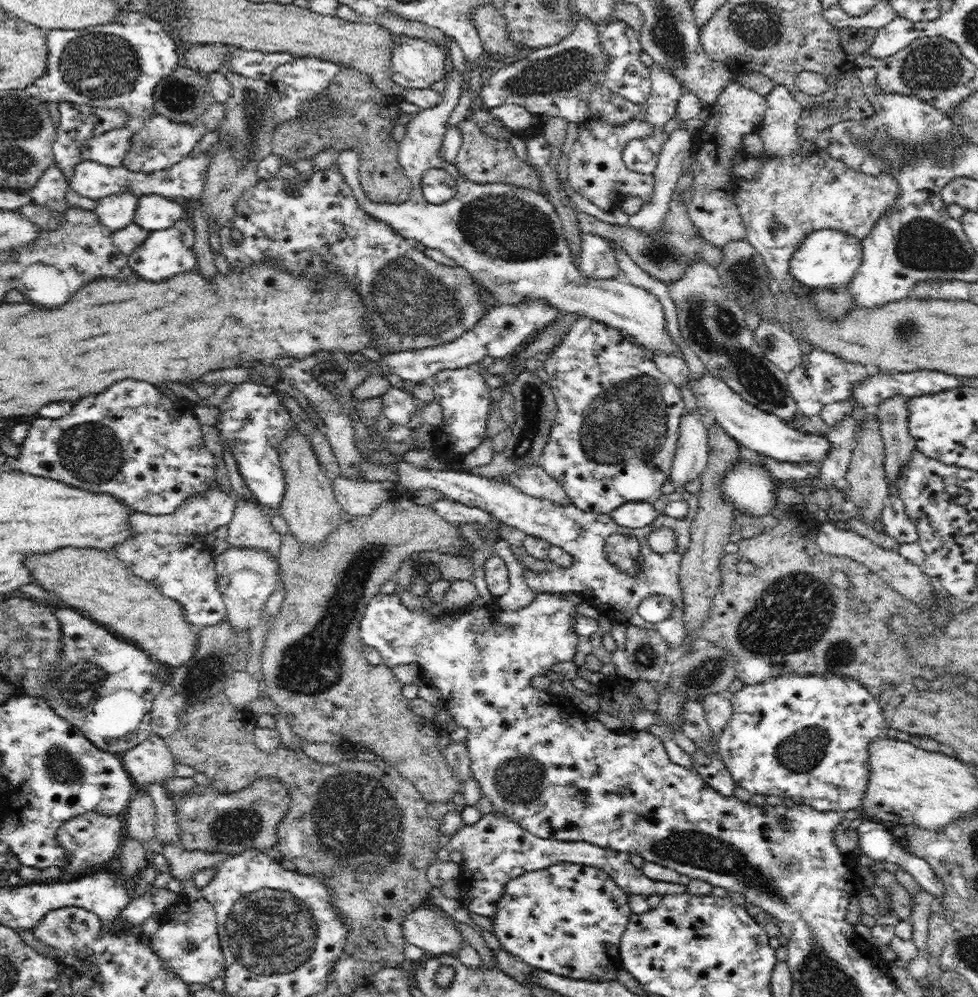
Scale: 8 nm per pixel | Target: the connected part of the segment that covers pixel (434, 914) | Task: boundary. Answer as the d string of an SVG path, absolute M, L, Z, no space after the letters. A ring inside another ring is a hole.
M422 906L408 914L402 926L404 940L438 956L457 954L467 942L451 917L438 907L435 909L428 910L427 906Z

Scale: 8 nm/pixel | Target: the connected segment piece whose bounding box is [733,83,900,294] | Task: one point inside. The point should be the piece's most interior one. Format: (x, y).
(800, 188)

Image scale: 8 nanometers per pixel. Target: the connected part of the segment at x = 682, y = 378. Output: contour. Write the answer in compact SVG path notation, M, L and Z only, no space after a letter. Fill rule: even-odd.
M654 350L652 357L653 362L657 365L660 372L668 376L670 381L680 389L685 404L685 412L690 412L690 410L697 408L696 397L694 397L694 393L690 391L690 385L688 385L689 375L691 373L682 357L682 353L664 354L659 350Z

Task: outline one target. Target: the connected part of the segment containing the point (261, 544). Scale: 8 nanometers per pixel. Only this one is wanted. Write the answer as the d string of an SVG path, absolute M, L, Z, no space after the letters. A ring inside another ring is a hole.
M233 491L229 494L236 499L236 508L228 524L226 541L229 546L261 548L277 558L282 536L273 529L261 505L254 497L242 498Z

